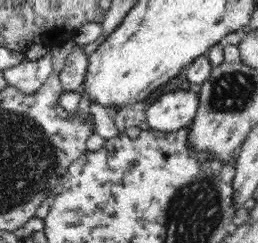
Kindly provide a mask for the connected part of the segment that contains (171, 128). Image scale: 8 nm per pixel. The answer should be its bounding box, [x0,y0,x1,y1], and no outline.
[147,92,199,134]

